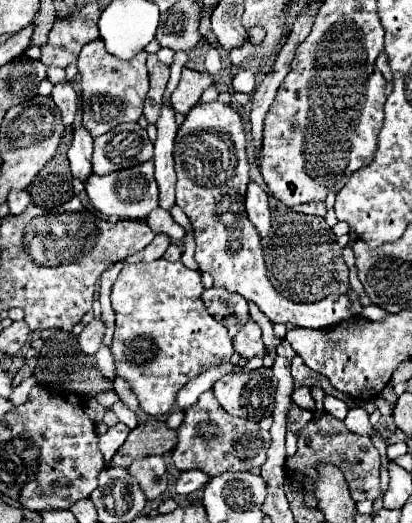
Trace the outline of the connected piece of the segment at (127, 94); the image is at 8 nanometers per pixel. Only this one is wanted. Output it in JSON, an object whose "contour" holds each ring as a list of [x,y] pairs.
{"contour":[[[96,39],[82,47],[78,71],[82,77],[82,123],[92,137],[108,133],[118,123],[136,123],[142,117],[144,99],[148,95],[146,51],[140,51],[130,61],[122,61],[104,49],[102,39]]]}

